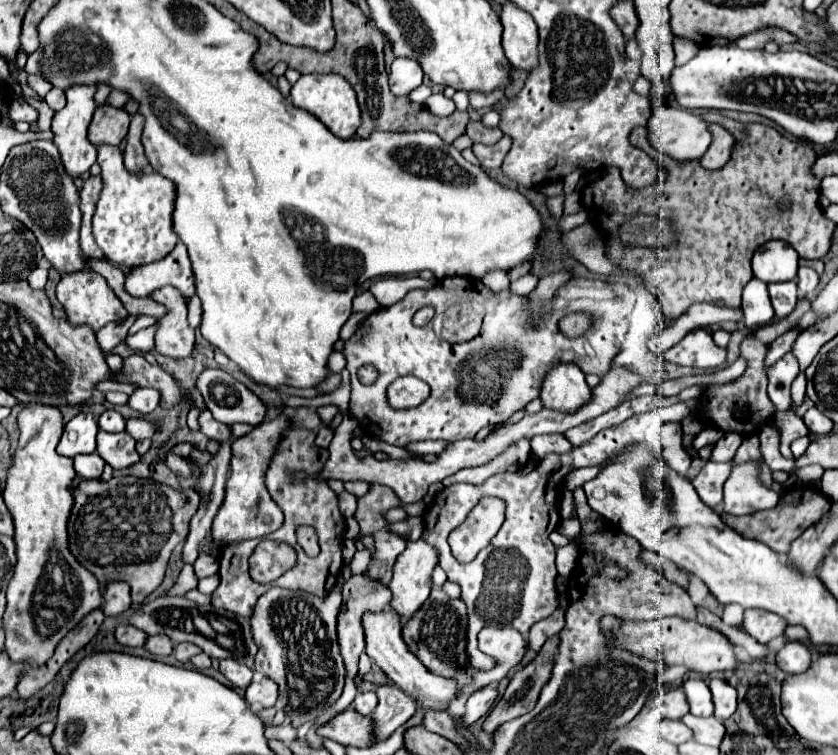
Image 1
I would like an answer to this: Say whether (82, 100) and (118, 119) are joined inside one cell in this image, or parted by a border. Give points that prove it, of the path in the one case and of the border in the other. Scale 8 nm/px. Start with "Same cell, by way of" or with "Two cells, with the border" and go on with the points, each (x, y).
Two cells, with the border (96, 147), (89, 142), (87, 130), (99, 104)

